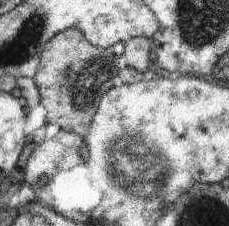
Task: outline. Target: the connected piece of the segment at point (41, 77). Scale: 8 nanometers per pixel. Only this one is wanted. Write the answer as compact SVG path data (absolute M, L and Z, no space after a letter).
M79 28L57 33L45 46L33 78L40 90L40 104L47 110L46 122L59 124L64 131L87 134L95 108L105 94L103 86L109 88L111 78L120 78L117 59L118 55L112 52L112 48L101 49L90 44Z

